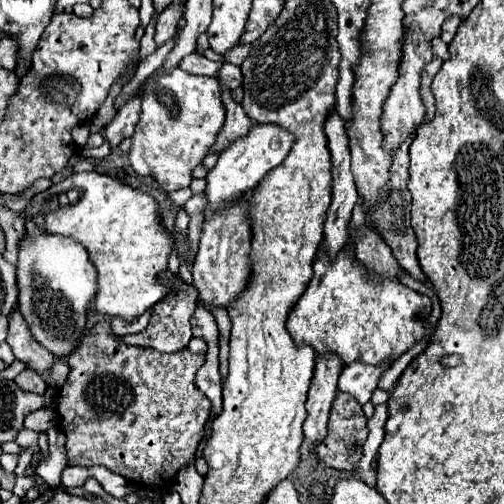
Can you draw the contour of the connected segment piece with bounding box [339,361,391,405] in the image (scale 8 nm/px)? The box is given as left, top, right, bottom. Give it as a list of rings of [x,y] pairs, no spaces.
[[[353,361],[351,365],[343,367],[339,377],[339,391],[351,393],[359,405],[365,405],[371,399],[371,393],[377,389],[379,377],[389,369],[389,365],[389,361],[383,361],[381,365]]]

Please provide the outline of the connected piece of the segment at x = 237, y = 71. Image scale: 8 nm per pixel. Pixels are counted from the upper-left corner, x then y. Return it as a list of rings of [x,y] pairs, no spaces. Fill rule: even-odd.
[[[223,63],[221,73],[219,73],[217,77],[219,77],[219,79],[223,81],[223,85],[225,85],[225,87],[229,87],[229,89],[237,89],[237,87],[241,87],[241,83],[243,83],[241,67],[231,65],[231,63]]]

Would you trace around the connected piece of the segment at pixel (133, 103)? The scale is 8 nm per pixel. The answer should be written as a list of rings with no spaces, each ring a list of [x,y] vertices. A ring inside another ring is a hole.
[[[131,97],[115,115],[115,119],[105,127],[105,139],[111,147],[119,147],[123,139],[131,137],[139,121],[139,97]]]

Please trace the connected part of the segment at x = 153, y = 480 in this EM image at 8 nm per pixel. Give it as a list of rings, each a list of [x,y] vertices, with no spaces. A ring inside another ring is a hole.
[[[101,321],[85,335],[79,351],[69,355],[67,363],[71,373],[67,383],[59,389],[57,415],[61,415],[61,421],[57,427],[67,435],[69,465],[103,465],[137,487],[155,487],[157,491],[169,489],[177,471],[195,457],[211,413],[211,401],[195,385],[195,373],[205,363],[205,353],[191,353],[189,349],[157,353],[151,347],[127,345],[113,333],[109,321]]]

